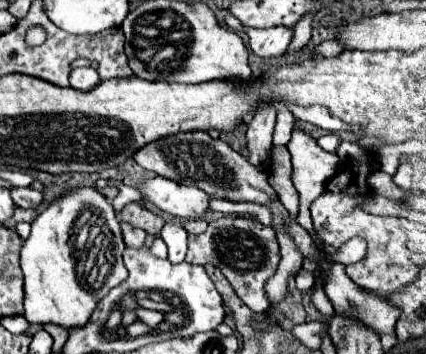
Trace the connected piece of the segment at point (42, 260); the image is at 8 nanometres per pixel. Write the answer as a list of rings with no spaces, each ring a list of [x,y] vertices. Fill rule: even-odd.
[[[75,188],[75,190],[69,190],[69,194],[65,194],[63,198],[55,200],[45,212],[41,212],[35,222],[31,224],[31,236],[25,240],[23,248],[21,248],[21,270],[25,274],[25,318],[29,324],[57,324],[65,330],[73,330],[73,328],[81,328],[85,326],[85,322],[89,320],[93,308],[97,306],[97,302],[107,296],[107,292],[113,288],[113,286],[119,286],[123,280],[127,280],[127,268],[123,266],[123,250],[125,250],[125,244],[123,244],[123,238],[121,238],[121,228],[119,228],[119,222],[117,222],[117,216],[111,208],[111,204],[107,202],[107,198],[103,194],[99,194],[99,190],[95,188]],[[97,260],[105,260],[105,264],[97,264]]]

